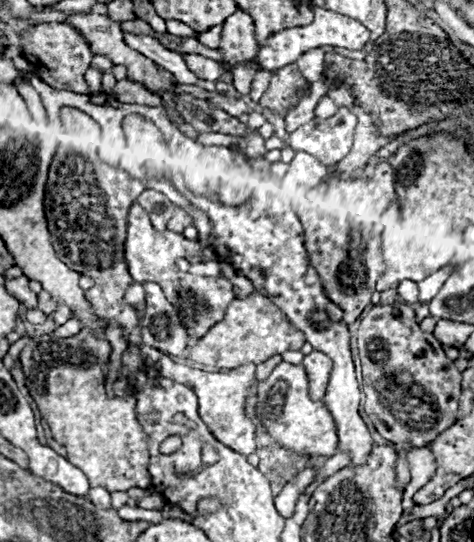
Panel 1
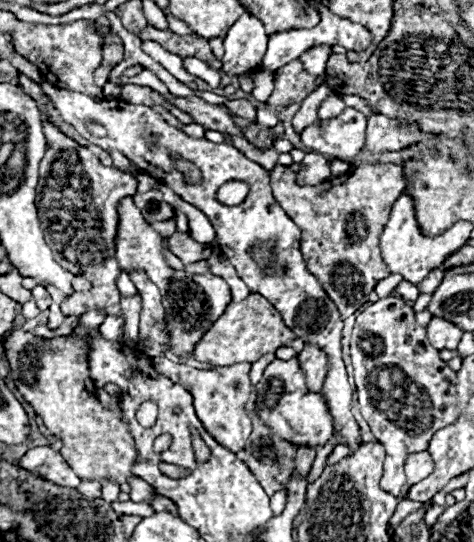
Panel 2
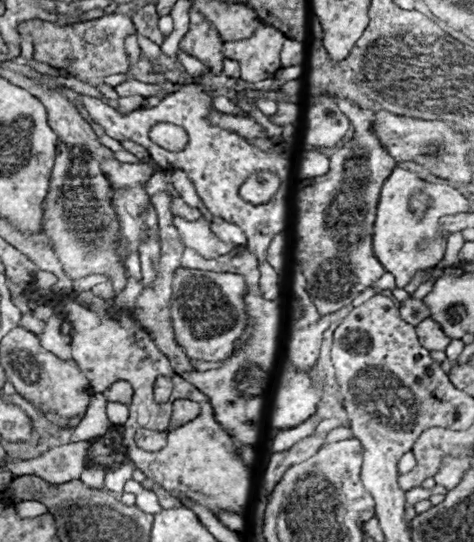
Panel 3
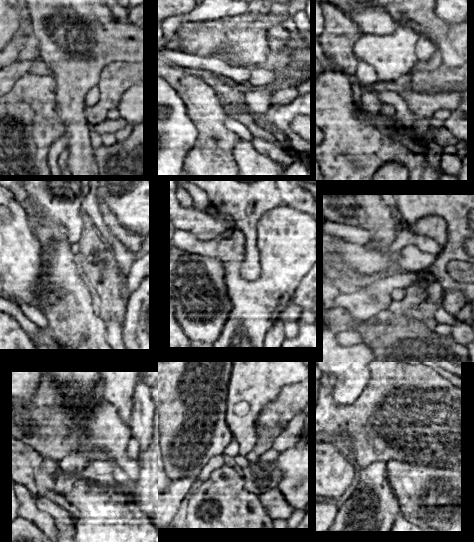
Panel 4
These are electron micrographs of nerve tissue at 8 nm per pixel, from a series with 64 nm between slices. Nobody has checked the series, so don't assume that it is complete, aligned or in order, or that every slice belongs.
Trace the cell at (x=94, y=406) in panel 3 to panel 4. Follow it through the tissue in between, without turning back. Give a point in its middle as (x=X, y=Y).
(x=413, y=259)

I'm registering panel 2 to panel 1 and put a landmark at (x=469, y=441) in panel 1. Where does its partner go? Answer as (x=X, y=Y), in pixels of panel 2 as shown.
(x=463, y=439)

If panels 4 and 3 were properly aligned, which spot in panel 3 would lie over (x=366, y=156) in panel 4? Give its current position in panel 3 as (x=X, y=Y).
(x=234, y=159)

